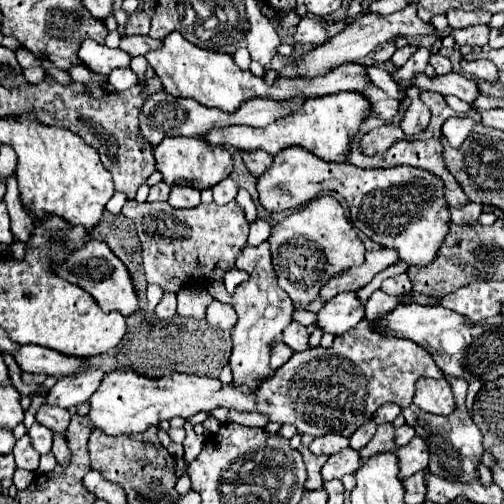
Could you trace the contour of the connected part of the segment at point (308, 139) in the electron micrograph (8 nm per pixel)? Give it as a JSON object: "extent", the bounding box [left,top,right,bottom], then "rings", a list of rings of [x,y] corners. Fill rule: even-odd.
{"extent":[202,92,370,162],"rings":[[[340,92],[340,94],[328,94],[318,98],[308,98],[304,102],[304,108],[294,110],[292,114],[278,118],[276,122],[264,126],[264,128],[252,128],[252,126],[228,126],[228,128],[216,128],[204,134],[202,140],[214,146],[234,146],[238,150],[266,150],[268,154],[276,154],[282,148],[288,146],[300,146],[314,156],[326,160],[326,162],[346,162],[350,142],[354,134],[358,132],[362,120],[370,114],[368,100],[358,92]]]}

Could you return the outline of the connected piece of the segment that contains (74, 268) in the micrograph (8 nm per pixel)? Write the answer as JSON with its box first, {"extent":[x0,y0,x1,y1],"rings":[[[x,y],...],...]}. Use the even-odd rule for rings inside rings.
{"extent":[54,240,138,316],"rings":[[[88,240],[80,250],[74,250],[72,254],[68,254],[64,258],[64,262],[56,264],[54,266],[54,272],[80,286],[84,292],[88,292],[96,302],[98,306],[104,310],[104,312],[112,312],[112,310],[118,310],[122,316],[130,316],[136,308],[138,308],[138,298],[136,298],[136,290],[132,288],[132,280],[130,280],[130,274],[128,270],[124,268],[124,264],[112,254],[112,250],[104,244],[104,242],[98,242],[98,240]]]}

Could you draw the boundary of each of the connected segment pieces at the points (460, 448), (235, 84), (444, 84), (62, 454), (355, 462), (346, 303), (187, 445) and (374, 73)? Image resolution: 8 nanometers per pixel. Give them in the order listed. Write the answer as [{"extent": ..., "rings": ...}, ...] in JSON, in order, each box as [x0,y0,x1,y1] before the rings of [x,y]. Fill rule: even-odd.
[{"extent":[400,378,484,482],"rings":[[[446,378],[446,380],[452,386],[452,392],[456,398],[456,410],[450,416],[432,416],[416,406],[406,406],[406,408],[402,408],[400,414],[404,416],[406,424],[416,430],[416,436],[420,436],[428,442],[428,450],[430,450],[428,470],[432,474],[450,478],[450,480],[458,480],[458,482],[470,482],[470,480],[478,478],[476,464],[480,464],[480,456],[484,452],[482,434],[480,434],[478,426],[474,424],[474,420],[470,418],[466,404],[464,404],[468,382],[464,382],[460,378]]]},{"extent":[144,32,272,112],"rings":[[[170,32],[162,40],[162,48],[144,54],[156,76],[162,80],[164,90],[176,98],[192,98],[208,108],[218,108],[222,112],[236,112],[240,104],[248,98],[272,97],[272,90],[264,78],[254,76],[250,70],[240,70],[234,58],[228,54],[216,54],[196,48],[184,40],[178,32]]]},{"extent":[412,74,480,104],"rings":[[[418,74],[412,84],[420,86],[422,90],[434,90],[442,96],[458,96],[460,100],[472,104],[480,92],[478,92],[478,84],[474,78],[468,78],[468,76],[460,76],[460,74],[446,74],[446,76],[436,76],[436,78],[428,78],[426,74]]]},{"extent":[50,432,70,464],"rings":[[[54,432],[54,442],[52,442],[52,450],[50,450],[52,454],[54,454],[54,458],[60,462],[60,464],[68,464],[66,460],[70,458],[68,454],[70,454],[70,450],[68,450],[68,446],[66,446],[66,440],[64,440],[64,436],[62,434],[58,434],[58,432]]]},{"extent":[322,448,360,482],"rings":[[[348,448],[348,450],[342,450],[336,456],[328,458],[328,462],[322,468],[322,478],[324,478],[324,482],[328,482],[334,478],[342,478],[346,474],[352,474],[358,468],[360,468],[360,456],[356,450]]]},{"extent":[316,292,364,336],"rings":[[[344,292],[326,302],[316,314],[316,328],[332,336],[340,336],[354,328],[364,318],[364,306],[358,302],[356,292]]]},{"extent":[182,424,204,462],"rings":[[[184,424],[184,430],[186,430],[186,438],[184,438],[184,442],[182,442],[182,446],[184,446],[184,462],[192,462],[198,454],[200,454],[200,450],[202,450],[202,446],[204,446],[204,436],[198,436],[196,432],[194,432],[194,428],[192,428],[192,424]]]},{"extent":[366,66,406,98],"rings":[[[368,66],[368,68],[366,68],[366,72],[368,72],[370,82],[372,82],[372,84],[376,84],[378,88],[382,88],[386,94],[390,94],[390,96],[398,96],[398,98],[406,98],[406,94],[404,94],[404,92],[400,92],[398,84],[396,84],[396,82],[392,82],[390,74],[388,74],[388,72],[384,72],[382,68],[378,68],[378,66]]]}]

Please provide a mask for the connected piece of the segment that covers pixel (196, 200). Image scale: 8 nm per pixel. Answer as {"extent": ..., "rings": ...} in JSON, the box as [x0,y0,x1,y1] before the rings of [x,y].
{"extent":[168,186,200,208],"rings":[[[172,186],[168,204],[174,208],[196,208],[200,204],[200,192],[188,186]]]}

